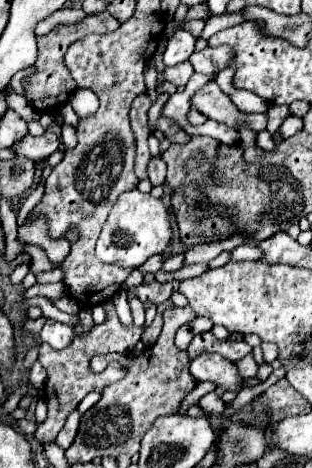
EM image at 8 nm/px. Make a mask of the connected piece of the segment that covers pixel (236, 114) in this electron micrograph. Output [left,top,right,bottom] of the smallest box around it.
[192,81,266,135]

